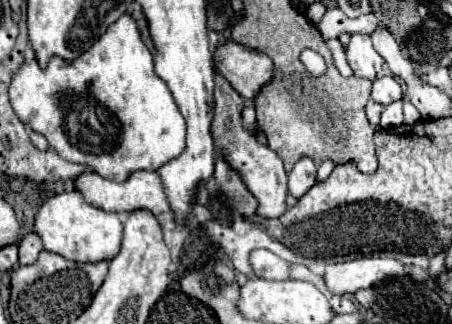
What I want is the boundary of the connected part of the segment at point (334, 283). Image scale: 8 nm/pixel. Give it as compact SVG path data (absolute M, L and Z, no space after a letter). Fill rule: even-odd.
M364 256L350 261L338 262L326 266L324 282L334 294L354 294L360 288L370 288L382 278L394 274L408 274L410 266L394 258Z

